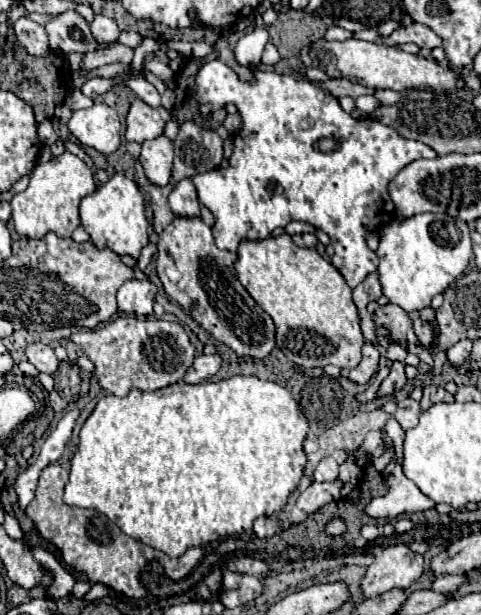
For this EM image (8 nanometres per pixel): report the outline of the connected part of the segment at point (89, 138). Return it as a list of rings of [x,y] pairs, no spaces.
[[[94,103],[90,109],[80,109],[72,113],[68,121],[68,129],[82,145],[94,147],[104,155],[114,153],[120,147],[120,127],[116,109],[106,103]]]

